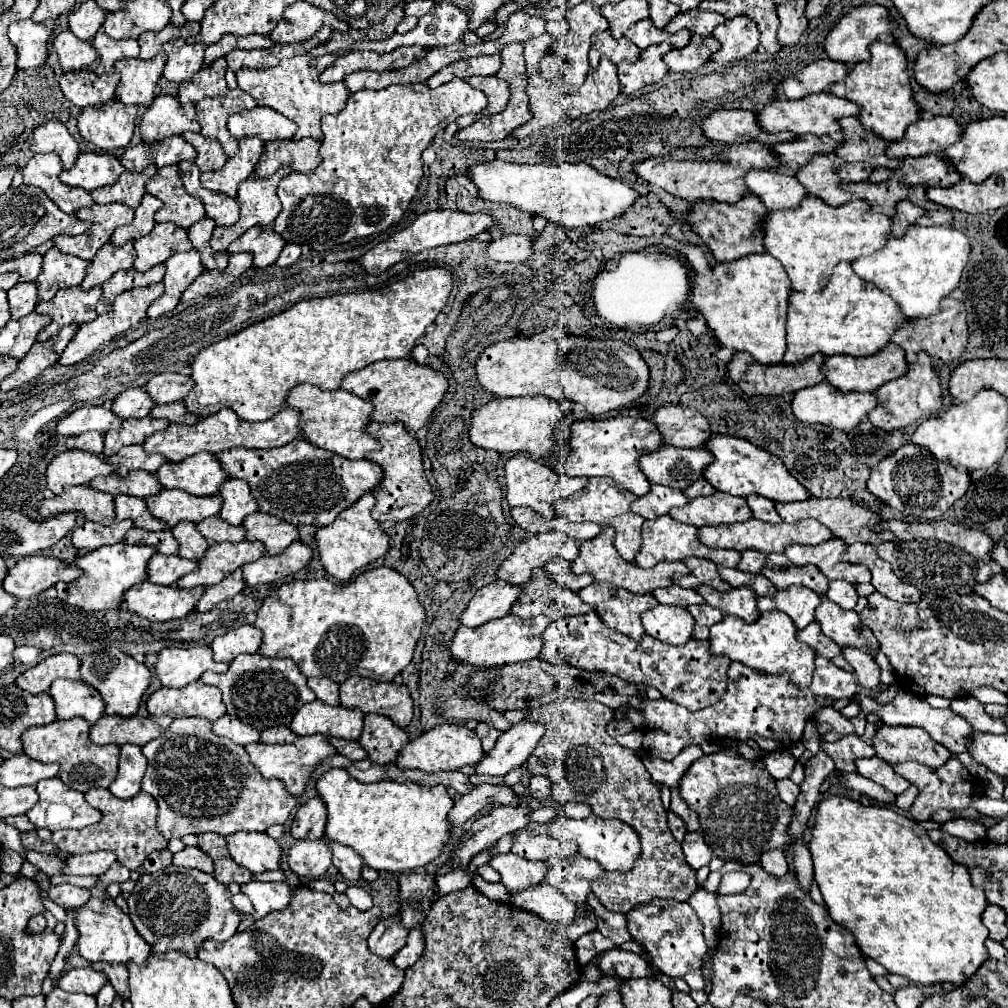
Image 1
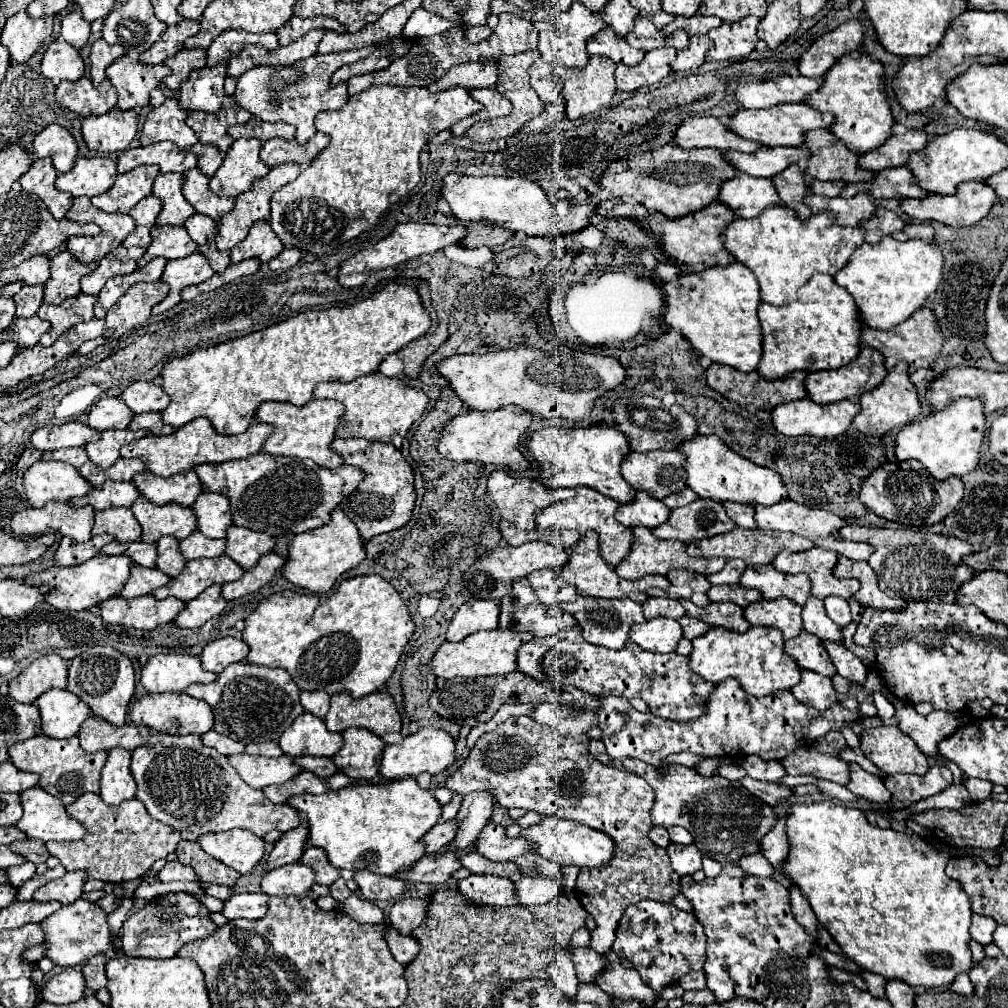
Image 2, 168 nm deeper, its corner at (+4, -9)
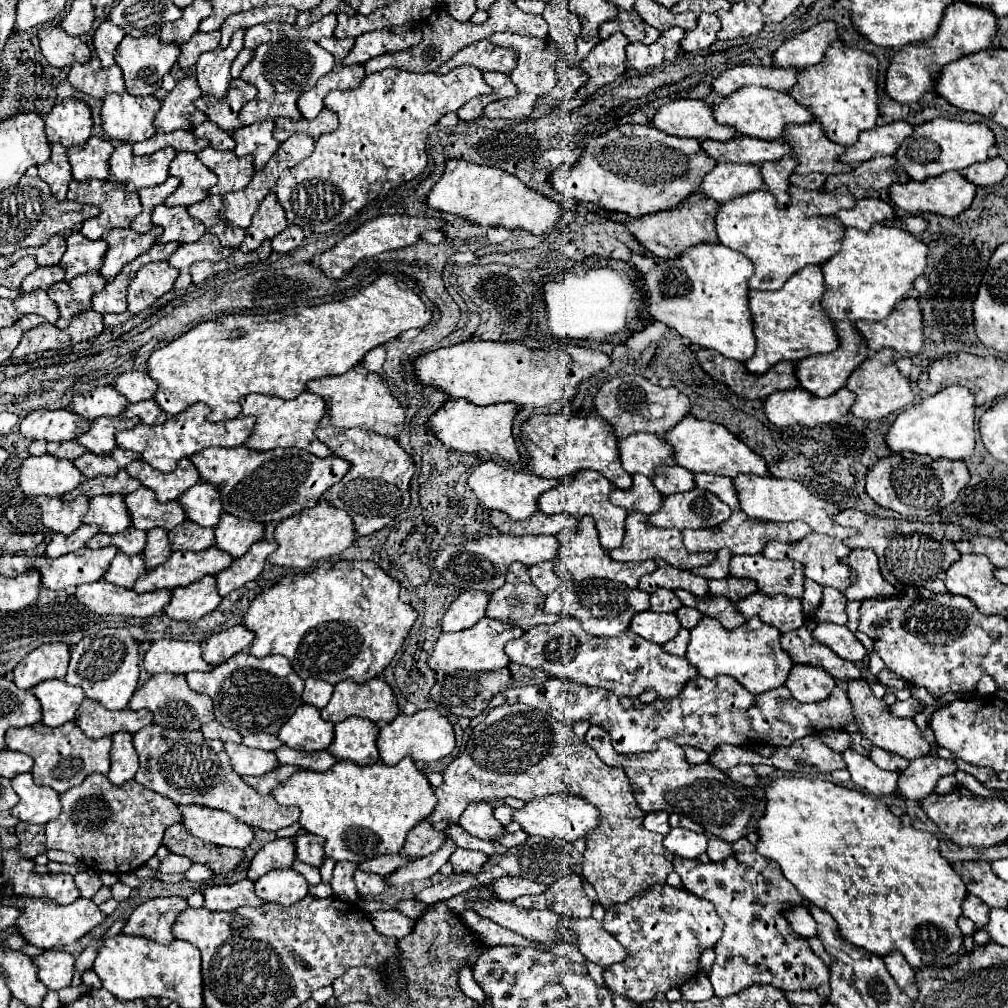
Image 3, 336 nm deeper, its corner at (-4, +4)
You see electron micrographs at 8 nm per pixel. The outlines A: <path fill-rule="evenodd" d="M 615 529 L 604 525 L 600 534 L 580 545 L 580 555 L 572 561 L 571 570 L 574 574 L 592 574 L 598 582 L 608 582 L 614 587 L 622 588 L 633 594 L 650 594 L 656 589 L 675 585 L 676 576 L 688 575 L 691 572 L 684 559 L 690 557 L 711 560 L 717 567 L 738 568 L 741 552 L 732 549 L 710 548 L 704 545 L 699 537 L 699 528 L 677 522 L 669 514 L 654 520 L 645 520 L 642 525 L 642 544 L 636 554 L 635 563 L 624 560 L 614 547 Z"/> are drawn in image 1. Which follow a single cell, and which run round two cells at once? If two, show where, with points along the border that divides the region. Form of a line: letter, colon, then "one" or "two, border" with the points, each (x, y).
A: two, border (683, 561), (662, 560), (647, 568), (634, 563)

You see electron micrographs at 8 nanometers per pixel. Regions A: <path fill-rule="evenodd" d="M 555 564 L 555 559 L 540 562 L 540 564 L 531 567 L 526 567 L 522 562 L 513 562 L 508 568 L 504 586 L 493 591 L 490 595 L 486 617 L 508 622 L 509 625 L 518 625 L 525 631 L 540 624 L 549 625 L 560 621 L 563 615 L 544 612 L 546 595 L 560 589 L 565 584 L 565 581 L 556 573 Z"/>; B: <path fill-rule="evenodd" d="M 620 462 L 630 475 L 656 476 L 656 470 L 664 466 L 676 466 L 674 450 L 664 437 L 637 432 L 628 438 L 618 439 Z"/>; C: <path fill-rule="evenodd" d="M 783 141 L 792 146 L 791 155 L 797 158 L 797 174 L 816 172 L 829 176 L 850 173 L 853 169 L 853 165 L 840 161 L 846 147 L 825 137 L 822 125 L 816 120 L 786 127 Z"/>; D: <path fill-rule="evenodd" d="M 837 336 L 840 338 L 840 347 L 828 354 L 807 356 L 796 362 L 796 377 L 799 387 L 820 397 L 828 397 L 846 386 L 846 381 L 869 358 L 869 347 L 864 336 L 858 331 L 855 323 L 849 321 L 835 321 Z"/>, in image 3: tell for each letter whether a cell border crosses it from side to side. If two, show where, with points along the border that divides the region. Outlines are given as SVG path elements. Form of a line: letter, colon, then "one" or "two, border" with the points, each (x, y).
A: two, border (529, 567), (528, 572), (532, 584), (545, 595)
B: one
C: one
D: one

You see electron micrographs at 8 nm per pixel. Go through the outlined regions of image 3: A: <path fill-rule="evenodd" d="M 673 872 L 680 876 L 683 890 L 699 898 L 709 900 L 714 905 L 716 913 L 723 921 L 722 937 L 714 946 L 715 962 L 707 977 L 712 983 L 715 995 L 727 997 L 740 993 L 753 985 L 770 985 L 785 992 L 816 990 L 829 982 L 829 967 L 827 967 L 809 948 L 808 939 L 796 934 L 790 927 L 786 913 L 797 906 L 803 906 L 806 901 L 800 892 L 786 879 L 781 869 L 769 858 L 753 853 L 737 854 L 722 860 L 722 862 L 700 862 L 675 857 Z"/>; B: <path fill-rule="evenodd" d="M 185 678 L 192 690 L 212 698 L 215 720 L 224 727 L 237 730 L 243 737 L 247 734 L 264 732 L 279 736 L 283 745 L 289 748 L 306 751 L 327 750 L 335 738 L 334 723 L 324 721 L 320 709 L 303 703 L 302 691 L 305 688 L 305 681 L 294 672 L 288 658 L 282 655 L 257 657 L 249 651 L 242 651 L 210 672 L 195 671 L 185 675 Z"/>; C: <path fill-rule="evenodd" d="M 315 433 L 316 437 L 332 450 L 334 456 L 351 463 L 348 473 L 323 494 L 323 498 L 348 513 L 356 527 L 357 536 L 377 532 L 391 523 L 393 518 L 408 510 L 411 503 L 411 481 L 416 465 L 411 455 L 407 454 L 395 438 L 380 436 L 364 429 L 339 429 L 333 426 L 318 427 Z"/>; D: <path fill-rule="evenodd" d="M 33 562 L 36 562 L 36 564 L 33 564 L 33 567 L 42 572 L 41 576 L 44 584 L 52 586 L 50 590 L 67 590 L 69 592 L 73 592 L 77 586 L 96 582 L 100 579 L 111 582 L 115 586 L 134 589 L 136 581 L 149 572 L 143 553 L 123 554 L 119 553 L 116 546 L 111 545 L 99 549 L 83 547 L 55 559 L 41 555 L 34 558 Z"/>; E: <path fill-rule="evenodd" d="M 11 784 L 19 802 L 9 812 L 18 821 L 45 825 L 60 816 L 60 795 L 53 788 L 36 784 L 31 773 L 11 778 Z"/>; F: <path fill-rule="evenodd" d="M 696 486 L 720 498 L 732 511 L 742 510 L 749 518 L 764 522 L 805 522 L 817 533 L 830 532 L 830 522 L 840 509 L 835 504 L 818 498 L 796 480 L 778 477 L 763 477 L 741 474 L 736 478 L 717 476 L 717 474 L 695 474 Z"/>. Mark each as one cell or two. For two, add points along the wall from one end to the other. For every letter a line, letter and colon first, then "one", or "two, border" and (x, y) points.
A: one
B: two, border (302, 702), (279, 728), (277, 735)
C: one
D: two, border (118, 553), (112, 558), (107, 570), (103, 574), (103, 578)
E: one
F: two, border (733, 479), (733, 485), (741, 509)

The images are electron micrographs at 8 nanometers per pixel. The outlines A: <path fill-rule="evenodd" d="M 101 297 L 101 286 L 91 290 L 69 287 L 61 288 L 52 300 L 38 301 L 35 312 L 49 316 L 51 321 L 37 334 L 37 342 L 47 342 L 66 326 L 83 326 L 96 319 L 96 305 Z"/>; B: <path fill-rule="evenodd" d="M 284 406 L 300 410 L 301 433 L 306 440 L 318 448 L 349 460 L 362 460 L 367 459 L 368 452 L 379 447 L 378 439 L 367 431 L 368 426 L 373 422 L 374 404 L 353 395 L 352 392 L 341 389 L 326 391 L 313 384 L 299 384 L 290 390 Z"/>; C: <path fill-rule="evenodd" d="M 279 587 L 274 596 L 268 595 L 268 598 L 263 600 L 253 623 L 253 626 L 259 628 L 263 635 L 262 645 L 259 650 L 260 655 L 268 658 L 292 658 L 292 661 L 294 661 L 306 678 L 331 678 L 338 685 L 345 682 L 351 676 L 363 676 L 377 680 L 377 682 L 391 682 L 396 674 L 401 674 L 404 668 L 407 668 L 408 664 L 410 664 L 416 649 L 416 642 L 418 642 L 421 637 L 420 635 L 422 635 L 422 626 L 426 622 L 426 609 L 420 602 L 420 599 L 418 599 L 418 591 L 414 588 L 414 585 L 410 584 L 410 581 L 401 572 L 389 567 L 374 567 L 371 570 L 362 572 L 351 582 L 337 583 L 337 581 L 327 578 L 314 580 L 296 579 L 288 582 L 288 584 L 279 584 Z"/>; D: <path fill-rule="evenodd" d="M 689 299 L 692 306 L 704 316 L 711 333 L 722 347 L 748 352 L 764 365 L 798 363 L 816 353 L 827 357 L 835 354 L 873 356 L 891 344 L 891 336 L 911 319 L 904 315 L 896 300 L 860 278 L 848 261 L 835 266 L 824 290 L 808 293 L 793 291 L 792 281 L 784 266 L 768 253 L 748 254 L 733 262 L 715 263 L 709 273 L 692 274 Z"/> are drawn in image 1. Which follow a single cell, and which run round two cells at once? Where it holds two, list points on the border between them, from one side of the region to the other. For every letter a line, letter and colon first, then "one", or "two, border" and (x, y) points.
A: one
B: one
C: one
D: two, border (793, 291), (788, 297), (785, 324), (786, 346), (782, 359), (783, 362)

